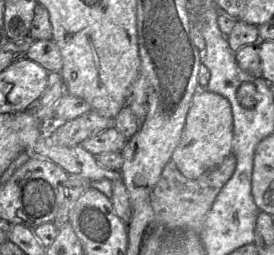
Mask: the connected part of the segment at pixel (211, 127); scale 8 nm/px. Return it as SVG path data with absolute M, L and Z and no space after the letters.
M200 88L192 98L185 126L171 160L188 179L195 180L218 167L232 153L233 115L229 101L222 95Z

